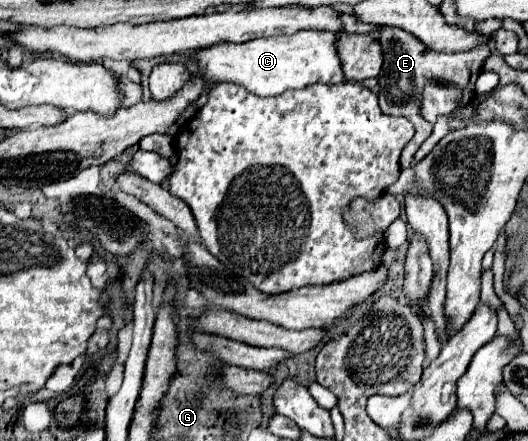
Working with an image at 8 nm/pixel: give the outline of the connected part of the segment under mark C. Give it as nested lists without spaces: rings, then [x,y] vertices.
[[[302,30],[292,36],[270,36],[270,38],[256,38],[244,44],[220,44],[216,48],[202,48],[202,52],[192,52],[188,60],[200,68],[206,82],[234,82],[256,96],[278,96],[286,92],[288,88],[304,88],[304,86],[316,84],[318,80],[322,84],[344,82],[344,74],[342,74],[340,60],[336,54],[336,40],[338,36],[330,32]]]

